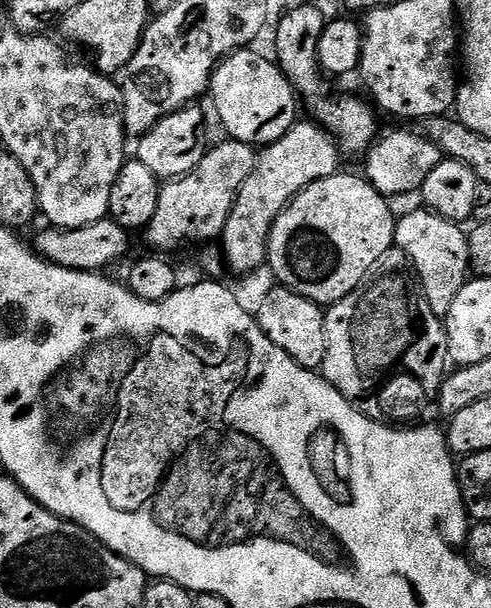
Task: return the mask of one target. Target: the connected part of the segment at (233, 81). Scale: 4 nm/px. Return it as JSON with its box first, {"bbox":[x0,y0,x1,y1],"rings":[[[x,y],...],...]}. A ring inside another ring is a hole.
{"bbox":[208,48,299,146],"rings":[[[239,48],[225,57],[209,79],[208,95],[213,96],[213,108],[225,127],[224,135],[244,144],[264,146],[274,144],[287,130],[298,123],[299,93],[272,59],[249,48]]]}

